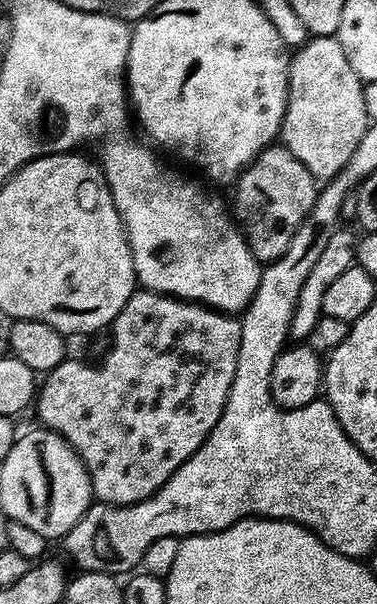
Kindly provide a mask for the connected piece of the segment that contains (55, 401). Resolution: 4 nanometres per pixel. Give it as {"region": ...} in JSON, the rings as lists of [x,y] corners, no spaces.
{"region":[[[137,289],[125,301],[121,313],[117,313],[114,323],[109,328],[111,334],[111,348],[107,351],[103,363],[94,367],[91,363],[82,363],[79,359],[68,357],[61,365],[57,365],[52,371],[46,372],[44,381],[37,391],[37,398],[34,400],[34,410],[39,410],[39,419],[44,428],[49,431],[56,431],[63,440],[69,444],[79,455],[79,459],[85,465],[85,469],[91,478],[91,493],[98,502],[111,503],[115,507],[128,507],[130,503],[136,503],[147,499],[155,494],[169,477],[209,437],[213,425],[221,417],[225,409],[225,401],[229,397],[229,389],[233,385],[233,373],[237,373],[237,353],[239,352],[239,338],[241,337],[241,322],[234,314],[214,311],[211,307],[205,307],[198,301],[189,299],[174,299],[172,295],[162,295],[156,291]]]}

